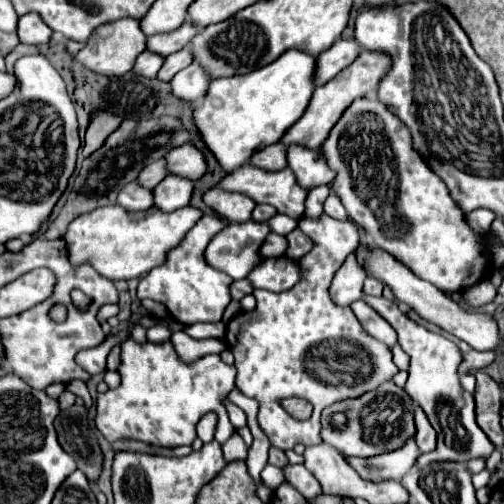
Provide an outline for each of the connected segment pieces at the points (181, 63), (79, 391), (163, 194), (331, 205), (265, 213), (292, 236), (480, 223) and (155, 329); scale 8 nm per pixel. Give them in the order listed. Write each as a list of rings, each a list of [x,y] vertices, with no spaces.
[[[183,47],[181,51],[165,57],[165,63],[163,63],[163,67],[161,67],[161,71],[159,71],[157,77],[163,79],[163,81],[171,81],[181,69],[185,69],[187,65],[191,65],[191,61],[193,61],[191,49],[189,47]]]
[[[74,379],[71,380],[69,383],[67,383],[66,388],[74,393],[77,397],[80,397],[84,401],[84,405],[87,408],[90,408],[94,401],[92,397],[89,394],[89,391],[87,389],[87,385],[85,382],[79,380],[79,379]]]
[[[167,175],[159,187],[153,189],[155,193],[155,205],[163,211],[175,211],[179,207],[189,205],[191,193],[193,193],[193,181],[179,177],[179,175]]]
[[[331,193],[331,195],[327,197],[323,209],[325,209],[327,215],[331,215],[331,217],[335,217],[335,219],[347,219],[347,211],[345,211],[341,199],[339,199],[335,193]]]
[[[257,205],[255,211],[253,211],[253,219],[255,221],[269,221],[275,215],[277,215],[277,211],[271,205]]]
[[[299,227],[295,231],[291,231],[287,235],[287,239],[289,239],[287,255],[291,255],[291,257],[303,257],[303,255],[307,255],[313,249],[313,241]]]
[[[475,209],[471,211],[471,215],[467,215],[467,221],[471,223],[471,227],[475,227],[477,231],[487,231],[487,225],[495,219],[495,213],[489,209]]]
[[[162,319],[159,324],[148,329],[146,338],[151,342],[164,342],[170,339],[172,332],[165,320]]]

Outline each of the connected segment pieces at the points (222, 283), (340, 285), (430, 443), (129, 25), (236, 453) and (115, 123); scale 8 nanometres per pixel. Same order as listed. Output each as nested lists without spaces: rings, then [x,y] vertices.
[[[205,215],[187,233],[183,243],[179,247],[175,247],[173,251],[169,251],[167,263],[155,267],[145,277],[141,277],[139,287],[137,287],[137,297],[163,303],[167,307],[171,319],[185,327],[191,323],[199,323],[199,321],[205,321],[205,323],[221,321],[227,305],[231,303],[229,285],[233,283],[233,279],[229,275],[225,275],[223,271],[217,271],[211,265],[207,265],[205,247],[209,245],[209,241],[213,239],[215,233],[225,229],[225,225],[227,225],[225,219],[221,219],[217,215]]]
[[[349,253],[333,277],[333,283],[329,289],[331,297],[339,305],[351,305],[355,299],[363,297],[361,289],[363,289],[365,279],[367,279],[365,267],[357,261],[355,253]]]
[[[413,405],[413,419],[415,419],[415,427],[417,427],[415,439],[419,443],[419,449],[423,453],[433,451],[435,449],[435,429],[431,427],[427,415],[423,413],[423,409],[419,405]]]
[[[127,17],[127,19],[119,19],[119,21],[113,21],[113,23],[107,23],[99,29],[95,29],[95,35],[91,35],[85,49],[81,49],[73,57],[75,57],[75,61],[83,63],[87,69],[111,77],[111,75],[125,75],[127,71],[131,71],[135,65],[135,59],[145,49],[147,49],[147,37],[141,31],[139,19]]]
[[[233,433],[233,437],[223,445],[223,453],[225,453],[225,461],[227,463],[245,461],[247,459],[247,445],[237,433]]]
[[[93,111],[91,113],[91,121],[87,125],[85,131],[85,147],[83,147],[83,155],[89,157],[93,155],[99,147],[103,147],[105,139],[121,125],[121,117],[107,113],[107,111]]]

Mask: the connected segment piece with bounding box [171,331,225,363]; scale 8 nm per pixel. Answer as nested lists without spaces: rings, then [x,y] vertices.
[[[177,331],[173,333],[171,337],[173,345],[175,345],[175,351],[179,353],[179,357],[183,361],[195,361],[199,357],[205,357],[209,353],[221,353],[225,349],[225,345],[217,339],[205,339],[205,341],[197,341],[197,339],[191,339],[187,333],[183,331]]]

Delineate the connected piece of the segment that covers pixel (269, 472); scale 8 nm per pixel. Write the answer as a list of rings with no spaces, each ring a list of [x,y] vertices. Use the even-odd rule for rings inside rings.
[[[267,465],[265,469],[263,469],[263,473],[261,473],[261,479],[263,479],[263,483],[269,483],[269,487],[271,489],[275,489],[275,487],[279,487],[279,483],[283,483],[283,471],[279,469],[279,467],[275,467],[275,465]]]

